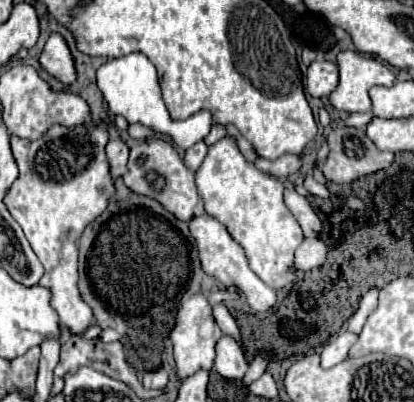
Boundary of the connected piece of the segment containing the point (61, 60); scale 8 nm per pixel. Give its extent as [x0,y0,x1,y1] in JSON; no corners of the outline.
[40,33,76,85]

